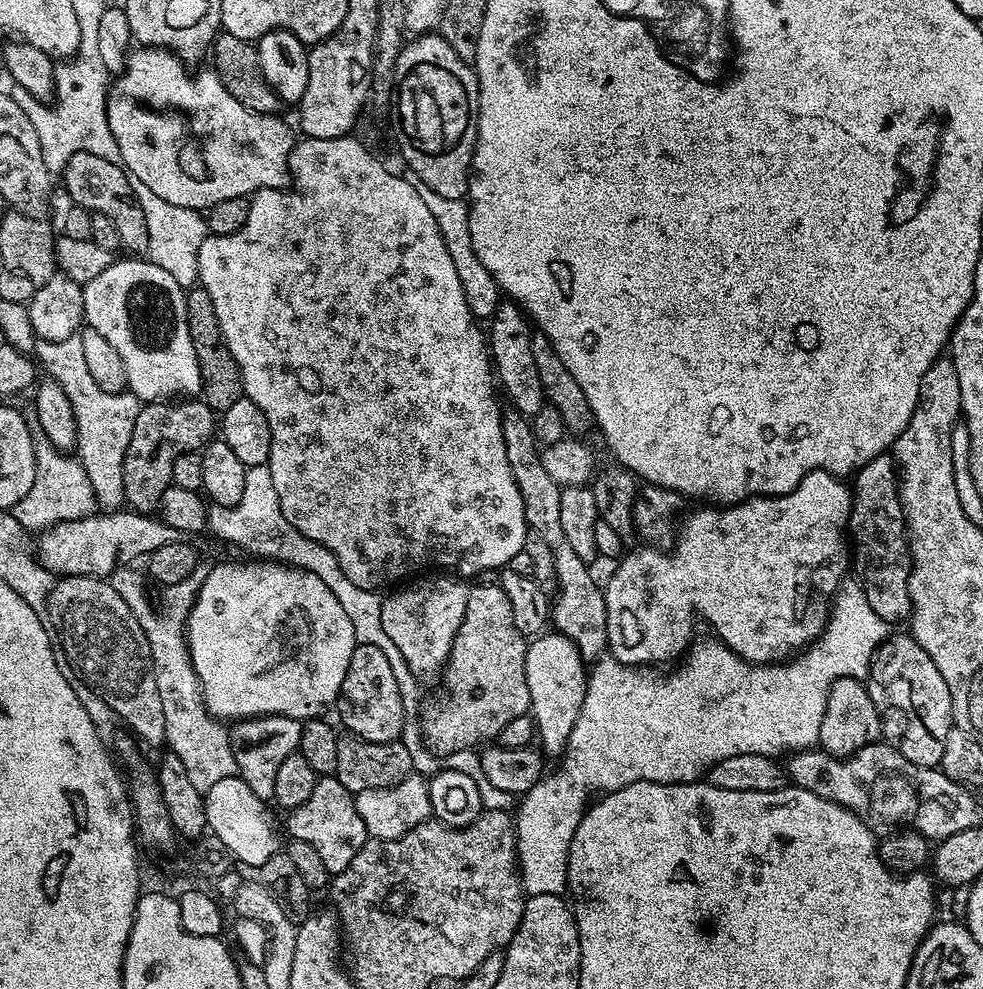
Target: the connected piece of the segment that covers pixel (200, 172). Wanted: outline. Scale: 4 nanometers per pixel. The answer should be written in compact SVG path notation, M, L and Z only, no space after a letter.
M140 46L129 51L124 71L111 81L108 89L110 134L114 134L114 142L118 142L118 154L122 154L122 165L128 175L140 179L145 186L150 186L150 190L154 190L154 194L158 194L158 198L166 198L166 202L170 202L174 206L197 210L212 208L218 202L226 202L226 198L238 198L239 196L248 198L251 197L252 193L263 188L284 188L290 180L288 159L292 153L292 147L298 143L297 137L292 137L287 122L279 120L281 118L279 115L255 112L246 106L242 106L242 102L238 102L238 98L234 98L234 94L230 94L230 90L226 90L226 86L220 81L220 77L211 71L208 71L209 73L200 72L197 76L191 76L184 68L187 68L185 61L174 55L173 52L168 52L164 48Z

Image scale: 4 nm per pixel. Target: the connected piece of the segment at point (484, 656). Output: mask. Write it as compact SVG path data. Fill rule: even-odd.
M499 583L480 584L477 588L475 585L468 593L462 626L458 626L458 634L444 664L444 697L433 704L425 703L418 716L424 740L434 751L464 752L475 744L495 741L506 722L529 715L531 700L525 669L528 645L529 641L520 633L518 626L514 626L514 610L510 610L510 598L506 598Z

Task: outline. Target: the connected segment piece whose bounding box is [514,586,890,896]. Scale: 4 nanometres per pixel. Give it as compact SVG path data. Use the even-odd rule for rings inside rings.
M841 587L828 618L828 627L820 639L787 662L752 664L731 652L719 638L697 639L683 653L685 656L680 668L668 673L655 672L652 668L631 668L628 665L631 663L611 654L595 661L587 677L588 689L581 713L570 732L564 753L559 757L560 765L556 773L545 775L533 788L523 793L521 800L524 801L514 812L516 862L520 887L525 893L528 896L559 896L567 889L570 842L593 799L592 792L607 794L634 782L695 784L708 769L722 762L722 758L734 758L734 754L775 757L776 752L791 754L815 749L820 743L822 714L826 710L832 683L840 676L864 680L876 647L890 635L890 626L878 618L870 602L866 602L863 587L855 587Z

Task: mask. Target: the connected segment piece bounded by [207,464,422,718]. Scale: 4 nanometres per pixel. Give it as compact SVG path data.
M267 464L254 466L248 469L246 474L246 490L242 490L242 498L234 506L229 508L217 508L215 506L207 509L208 522L207 531L213 532L220 540L249 552L249 557L263 558L269 562L291 564L294 568L301 568L307 572L318 574L330 590L334 590L334 598L346 610L347 617L354 624L354 634L361 645L368 648L382 650L386 662L390 662L390 670L394 674L394 682L398 682L398 694L402 698L405 717L412 718L421 711L422 699L420 700L420 688L416 676L406 666L398 646L390 642L390 638L382 630L382 596L379 591L362 586L354 586L350 578L338 566L338 558L326 550L318 542L306 538L282 514L282 502L278 502L278 490L274 490L274 478L270 478L270 470Z

